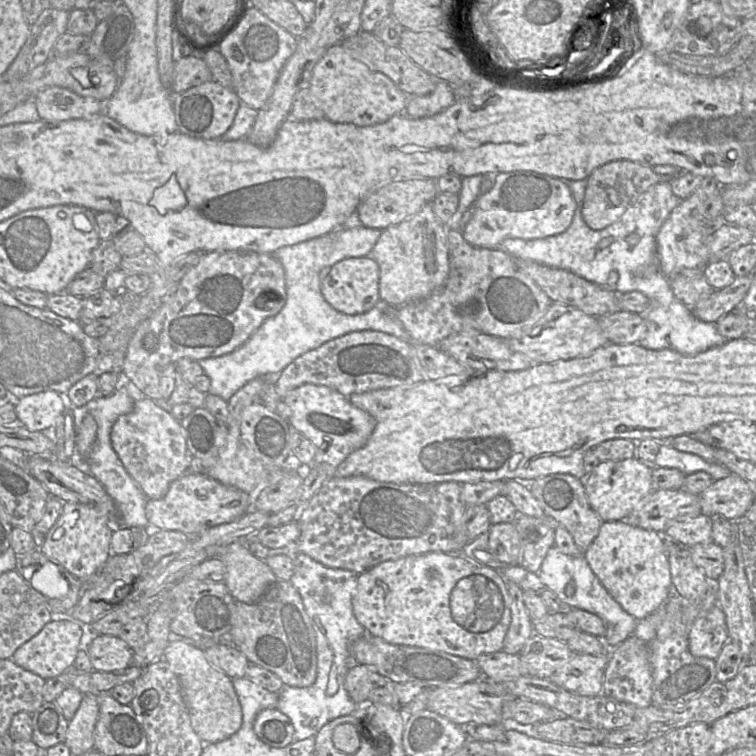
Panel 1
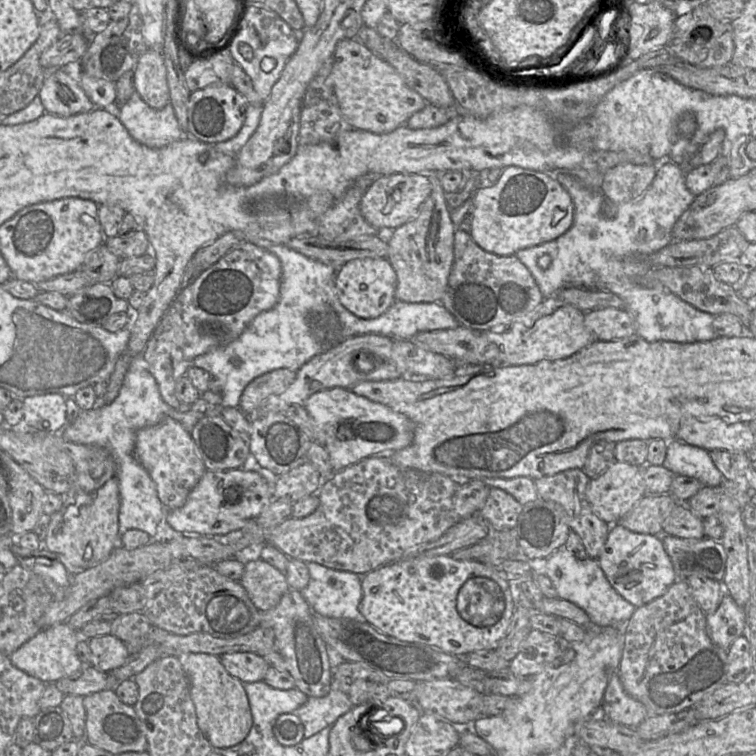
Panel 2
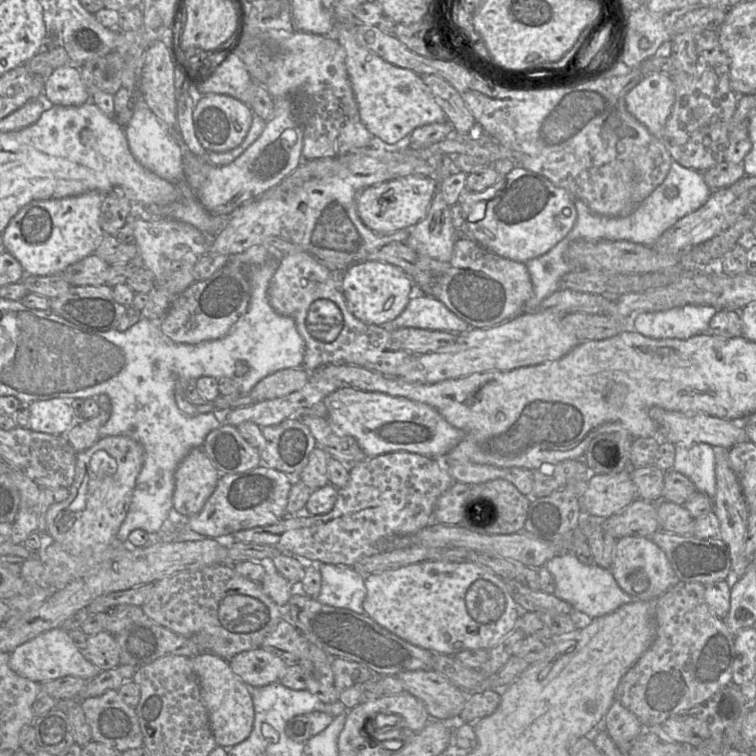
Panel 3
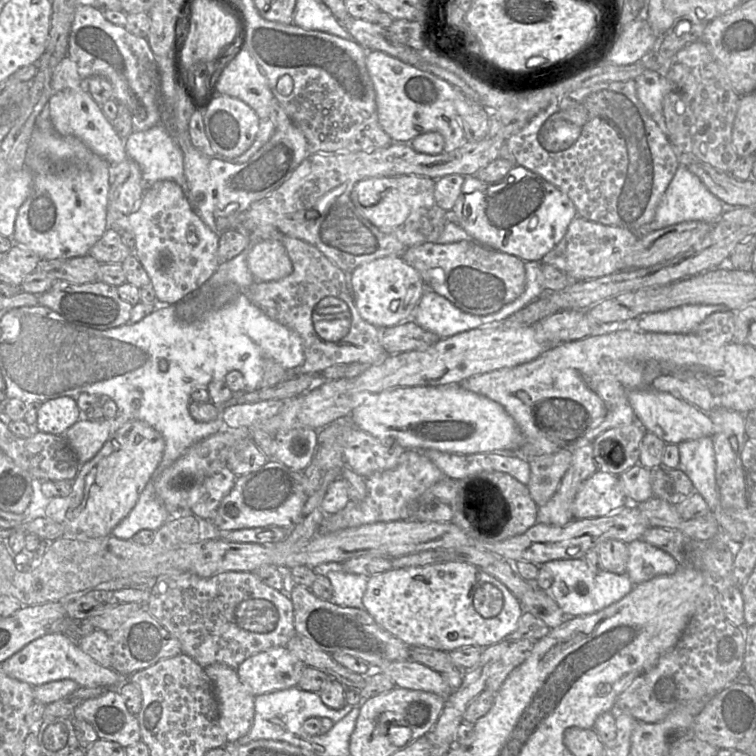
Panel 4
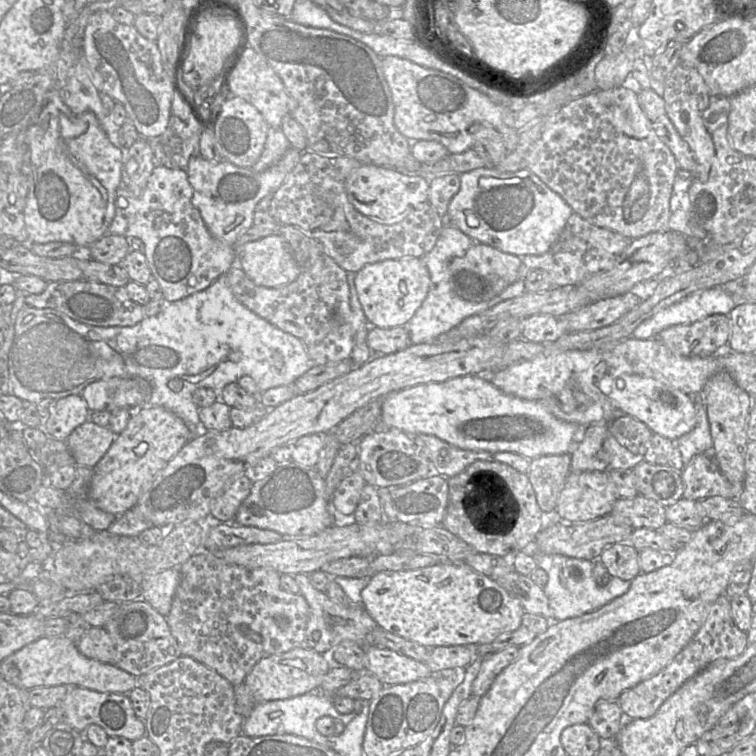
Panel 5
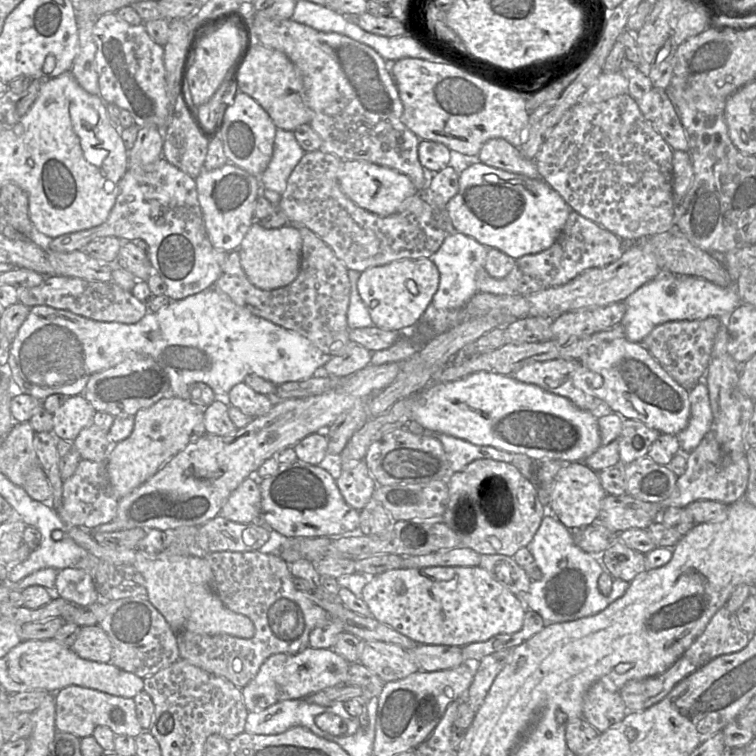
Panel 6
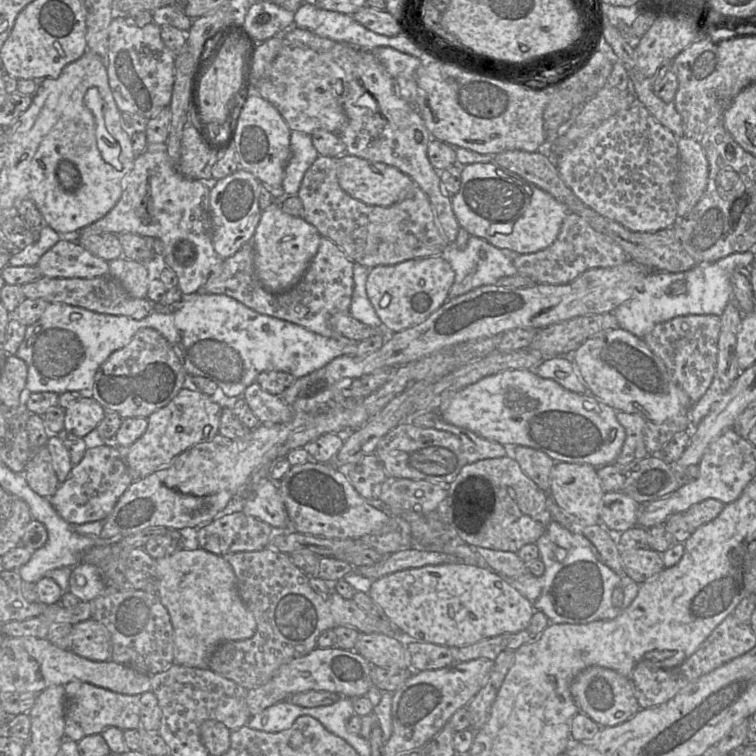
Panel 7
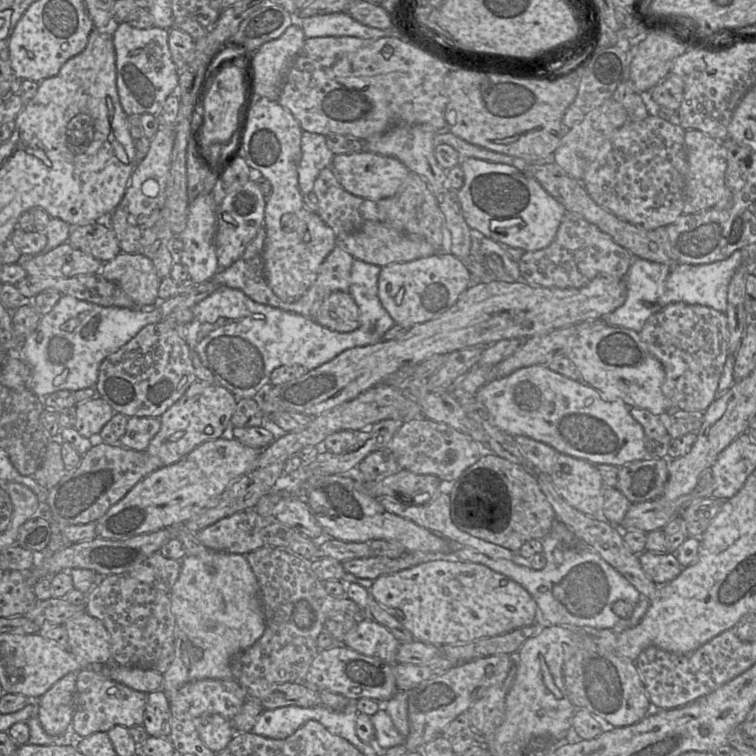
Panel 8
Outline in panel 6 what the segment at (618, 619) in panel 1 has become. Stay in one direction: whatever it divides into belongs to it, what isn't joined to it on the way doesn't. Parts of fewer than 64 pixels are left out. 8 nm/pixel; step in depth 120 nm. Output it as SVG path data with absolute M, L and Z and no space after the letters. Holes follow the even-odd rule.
M551 513L543 518L527 547L542 572L542 578L531 581L528 592L523 595L523 604L526 609L537 612L546 623L569 622L595 615L623 596L629 587L629 582L614 579L610 594L602 595L598 578L604 567L599 557L583 551L575 542L574 532Z

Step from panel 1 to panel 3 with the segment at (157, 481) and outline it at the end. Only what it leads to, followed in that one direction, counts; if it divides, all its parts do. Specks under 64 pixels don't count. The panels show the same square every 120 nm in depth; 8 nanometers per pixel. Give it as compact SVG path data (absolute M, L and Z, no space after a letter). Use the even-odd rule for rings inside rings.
M193 448L175 471L173 508L191 516L201 511L221 474L201 448Z

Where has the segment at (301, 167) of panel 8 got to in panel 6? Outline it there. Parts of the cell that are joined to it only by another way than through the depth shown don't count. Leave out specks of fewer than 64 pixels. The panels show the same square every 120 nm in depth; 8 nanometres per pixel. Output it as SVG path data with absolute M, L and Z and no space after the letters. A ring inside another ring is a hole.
M277 128L271 160L258 177L261 188L273 190L281 195L286 189L290 174L304 153L293 131Z

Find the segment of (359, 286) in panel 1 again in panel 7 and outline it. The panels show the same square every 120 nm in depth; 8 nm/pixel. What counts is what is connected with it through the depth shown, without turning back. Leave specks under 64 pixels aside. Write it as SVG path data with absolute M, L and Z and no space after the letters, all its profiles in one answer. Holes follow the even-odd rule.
M442 256L415 258L393 265L372 268L366 282L367 296L385 330L400 332L424 322L448 299L455 273Z

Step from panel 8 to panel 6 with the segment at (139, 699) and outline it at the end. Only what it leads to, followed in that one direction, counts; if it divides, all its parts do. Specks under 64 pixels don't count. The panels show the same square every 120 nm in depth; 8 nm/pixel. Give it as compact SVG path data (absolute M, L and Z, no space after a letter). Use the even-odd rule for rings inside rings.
M77 685L67 686L55 694L56 718L58 731L71 733L78 738L91 736L95 727L109 727L116 735L128 735L136 738L144 731L136 716L133 698L111 695L96 689Z

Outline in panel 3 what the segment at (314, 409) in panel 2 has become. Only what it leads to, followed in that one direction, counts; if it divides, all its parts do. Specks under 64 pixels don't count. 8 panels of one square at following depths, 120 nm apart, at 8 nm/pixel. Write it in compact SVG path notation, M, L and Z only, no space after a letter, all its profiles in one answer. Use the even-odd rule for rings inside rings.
M343 387L327 395L323 402L330 422L343 434L354 437L367 457L408 451L444 459L464 436L431 406L405 397Z

